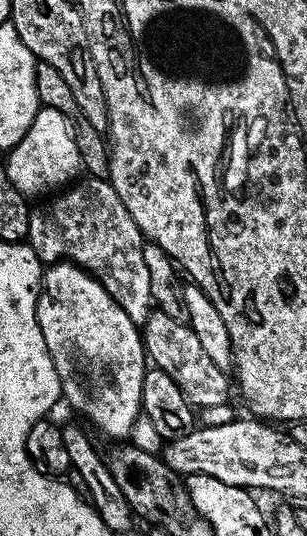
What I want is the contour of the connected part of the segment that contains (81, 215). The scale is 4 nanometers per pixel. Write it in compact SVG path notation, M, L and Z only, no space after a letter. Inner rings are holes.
M79 180L77 183L71 184L65 191L46 199L51 199L51 201L44 202L39 209L31 208L28 244L33 247L43 263L67 260L91 273L102 284L104 291L108 291L108 295L112 295L112 299L116 299L116 303L120 303L124 315L128 315L128 319L132 319L134 325L141 327L145 325L152 312L148 267L144 267L144 251L142 250L144 238L136 227L132 215L128 215L124 203L120 203L109 180L85 180Z

